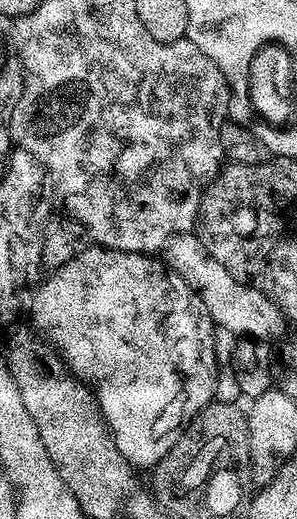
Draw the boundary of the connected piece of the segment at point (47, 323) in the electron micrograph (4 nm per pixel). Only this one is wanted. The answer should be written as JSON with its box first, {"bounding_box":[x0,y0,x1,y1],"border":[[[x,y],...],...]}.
{"bounding_box":[28,246,219,469],"border":[[[86,246],[85,250],[79,252],[74,259],[67,261],[67,265],[56,268],[50,274],[53,275],[50,279],[49,276],[42,278],[37,284],[37,290],[33,293],[33,300],[28,310],[28,314],[33,315],[32,326],[57,348],[61,358],[69,366],[69,370],[82,383],[88,383],[93,388],[105,423],[109,426],[110,433],[113,434],[115,445],[119,445],[119,453],[123,453],[125,460],[137,469],[140,467],[152,469],[163,457],[167,457],[167,453],[175,445],[178,434],[186,426],[187,421],[192,419],[198,411],[202,411],[208,403],[214,402],[216,395],[213,394],[219,390],[215,341],[213,340],[215,324],[207,313],[207,305],[203,305],[203,301],[197,299],[193,290],[187,285],[187,281],[183,281],[183,277],[169,270],[168,266],[162,260],[160,263],[159,260],[160,258],[151,255],[140,255],[110,247]]]}

